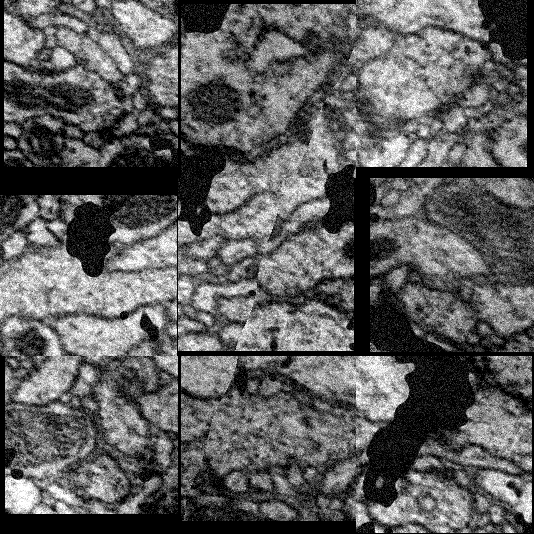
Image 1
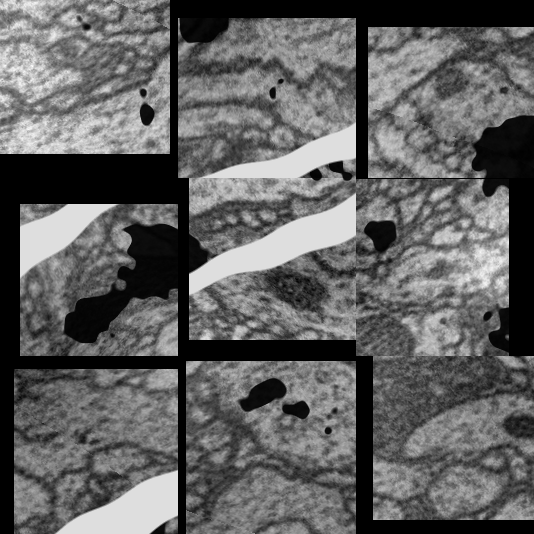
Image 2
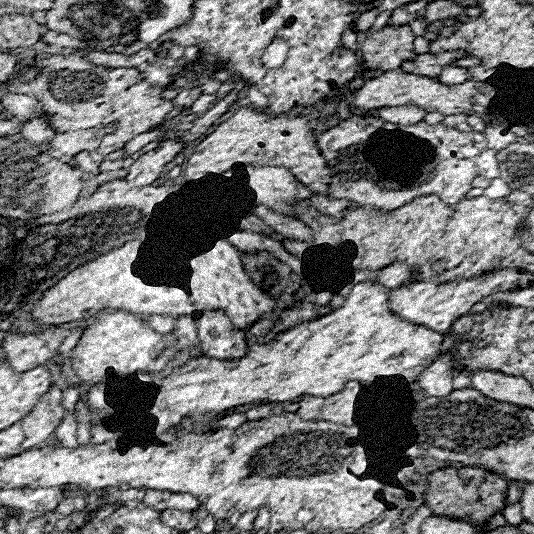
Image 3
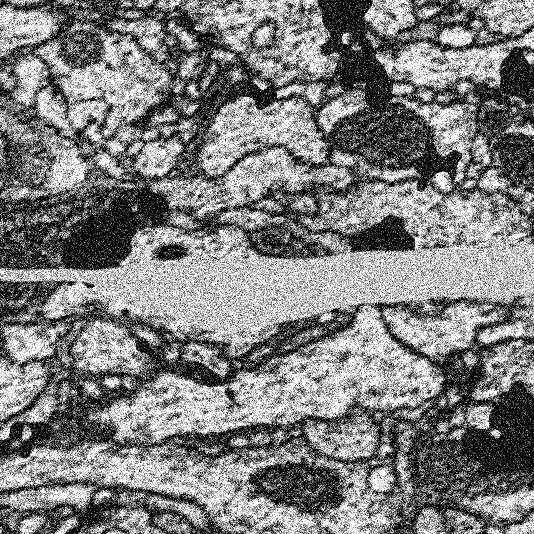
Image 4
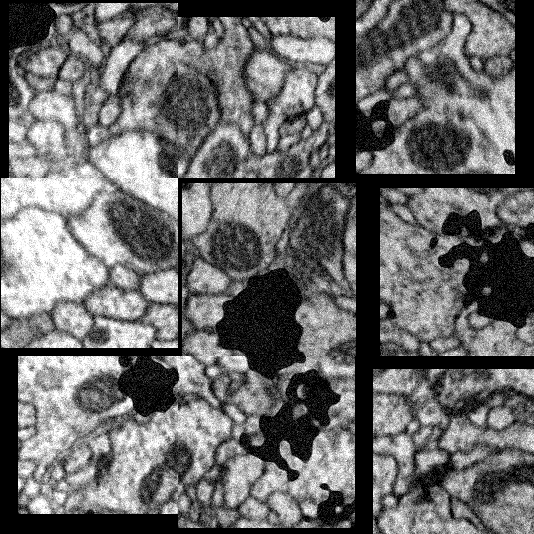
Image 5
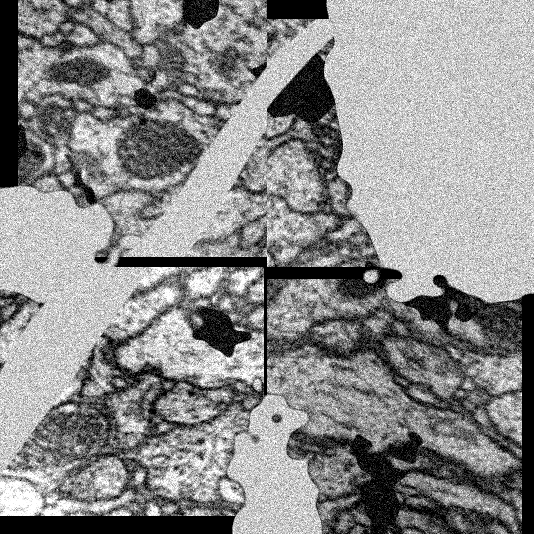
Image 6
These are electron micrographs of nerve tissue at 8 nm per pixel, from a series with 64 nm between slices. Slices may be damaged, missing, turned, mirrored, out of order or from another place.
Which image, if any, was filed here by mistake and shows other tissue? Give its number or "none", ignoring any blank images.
5

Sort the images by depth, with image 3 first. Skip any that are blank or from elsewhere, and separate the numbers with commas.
3, 4, 2, 6, 1

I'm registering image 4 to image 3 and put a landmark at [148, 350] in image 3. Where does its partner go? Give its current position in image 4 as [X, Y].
[136, 359]

